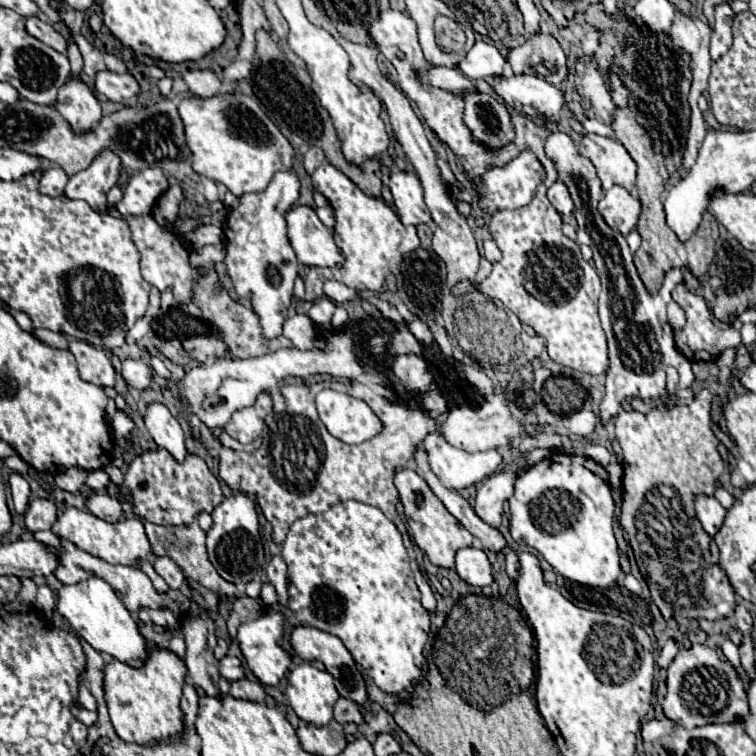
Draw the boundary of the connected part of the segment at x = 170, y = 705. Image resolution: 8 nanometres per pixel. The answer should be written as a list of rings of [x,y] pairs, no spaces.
[[[148,645],[148,659],[138,669],[126,663],[120,663],[118,659],[112,659],[110,663],[106,663],[104,665],[104,699],[106,699],[106,707],[118,737],[122,737],[128,743],[140,743],[140,745],[154,745],[156,741],[176,739],[182,731],[182,719],[184,719],[184,713],[178,703],[182,697],[182,687],[186,683],[186,673],[188,673],[186,663],[174,651],[158,647],[158,645]]]

